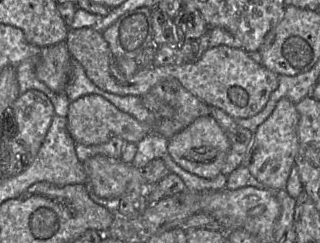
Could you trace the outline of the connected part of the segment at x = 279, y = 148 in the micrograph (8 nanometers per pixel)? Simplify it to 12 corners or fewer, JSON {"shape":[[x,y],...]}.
{"shape":[[280,99],[241,163],[273,192],[299,149],[296,104]]}

